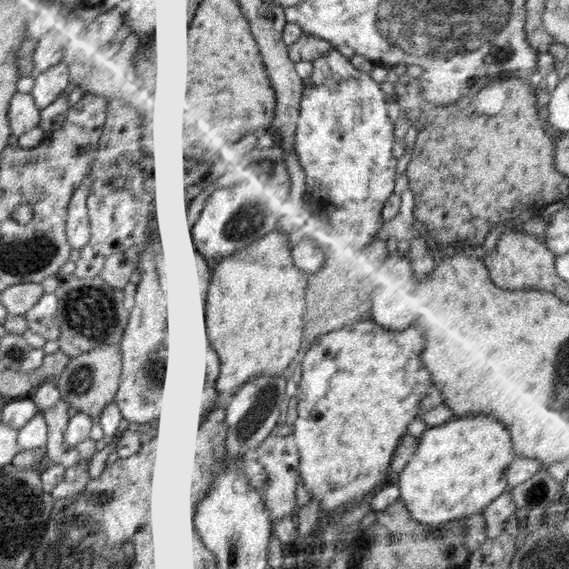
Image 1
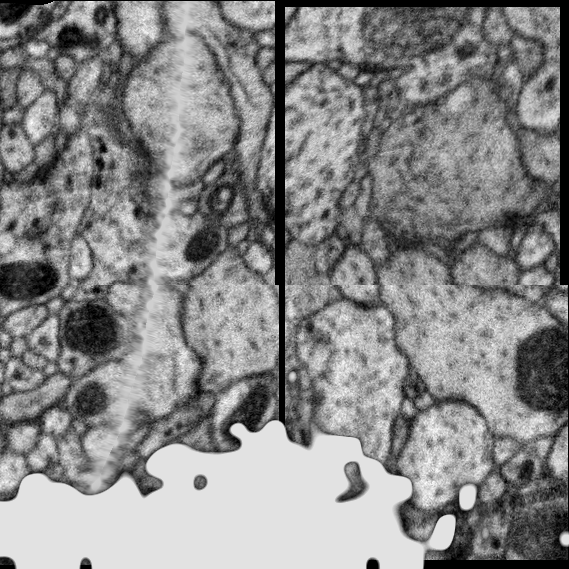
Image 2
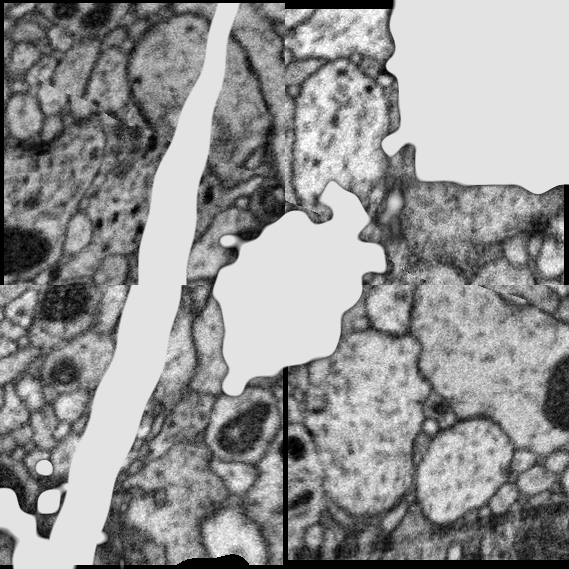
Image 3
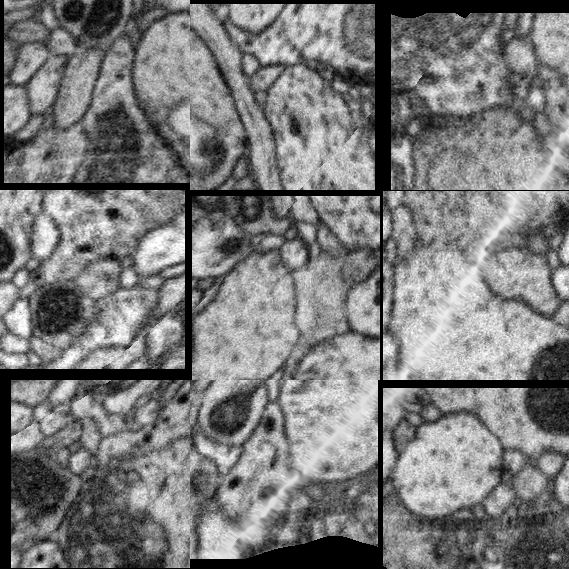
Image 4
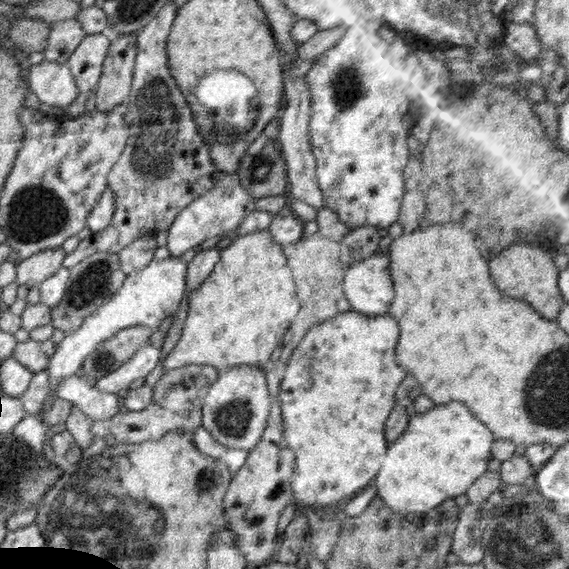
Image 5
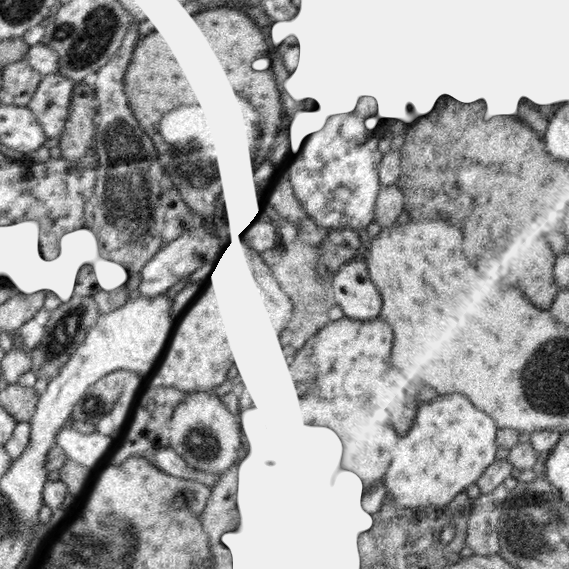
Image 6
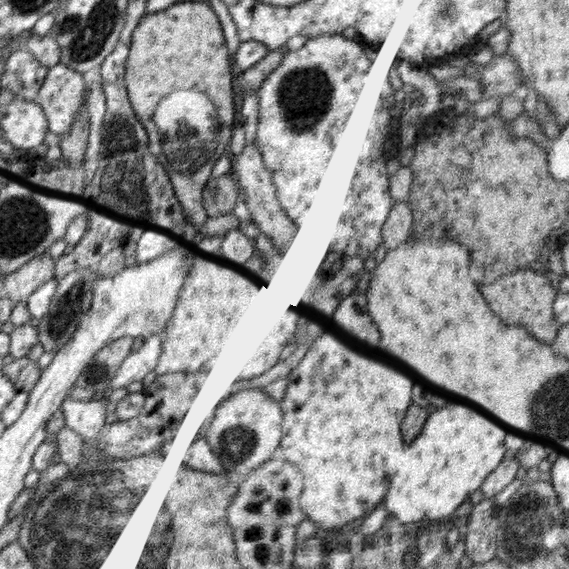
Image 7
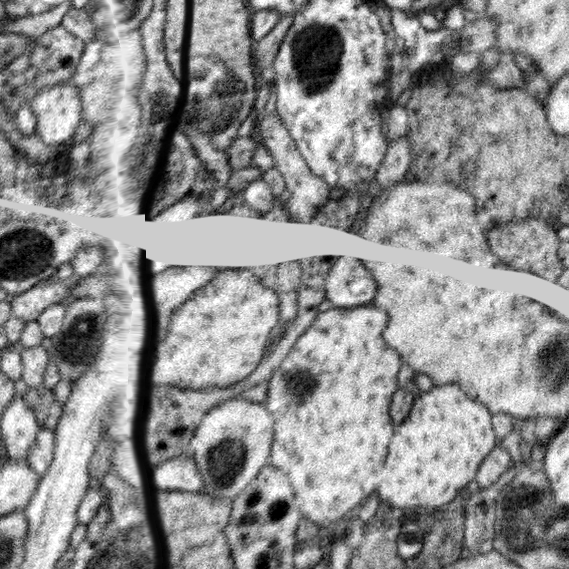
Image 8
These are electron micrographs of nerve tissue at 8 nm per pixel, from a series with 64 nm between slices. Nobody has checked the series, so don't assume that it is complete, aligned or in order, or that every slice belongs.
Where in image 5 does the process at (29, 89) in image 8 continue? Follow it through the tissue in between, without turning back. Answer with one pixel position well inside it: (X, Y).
(66, 36)

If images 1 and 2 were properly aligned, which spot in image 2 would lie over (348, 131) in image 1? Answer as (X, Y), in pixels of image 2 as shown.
(314, 138)

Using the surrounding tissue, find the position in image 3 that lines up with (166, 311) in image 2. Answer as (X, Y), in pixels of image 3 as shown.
(186, 308)

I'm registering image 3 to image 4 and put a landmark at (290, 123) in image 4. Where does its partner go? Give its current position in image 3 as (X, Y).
(318, 118)

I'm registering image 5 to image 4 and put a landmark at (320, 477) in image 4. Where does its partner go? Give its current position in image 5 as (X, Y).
(316, 496)

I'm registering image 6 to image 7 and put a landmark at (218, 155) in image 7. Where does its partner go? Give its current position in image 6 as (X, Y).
(262, 162)

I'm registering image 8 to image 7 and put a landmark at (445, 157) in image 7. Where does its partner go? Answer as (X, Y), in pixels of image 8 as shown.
(439, 107)

